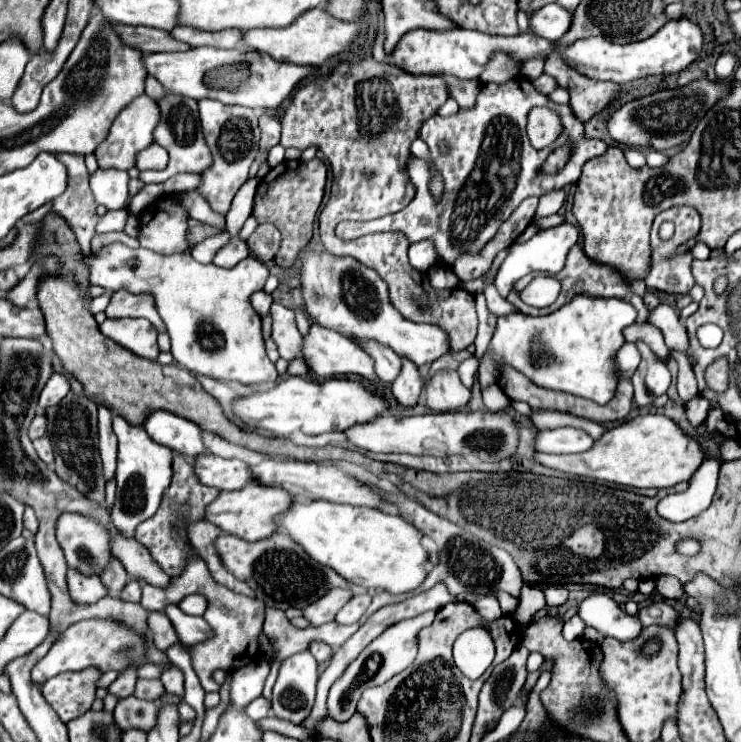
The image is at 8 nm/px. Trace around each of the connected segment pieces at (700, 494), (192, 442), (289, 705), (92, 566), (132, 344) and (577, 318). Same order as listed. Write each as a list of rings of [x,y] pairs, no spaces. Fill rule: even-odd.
[[[705,455],[701,467],[693,473],[689,487],[681,493],[671,493],[662,498],[657,505],[657,513],[669,521],[685,521],[711,505],[717,475],[719,475],[721,461],[715,455]]]
[[[151,411],[143,423],[143,429],[153,437],[153,441],[167,445],[169,449],[181,453],[181,455],[191,455],[197,457],[205,453],[205,445],[201,441],[201,429],[175,413],[169,411]]]
[[[309,649],[287,657],[273,687],[273,711],[279,719],[303,723],[315,703],[317,685],[317,661]]]
[[[63,513],[57,519],[57,541],[65,553],[67,565],[83,575],[101,575],[103,569],[113,561],[109,531],[93,517],[85,517],[81,513]]]
[[[105,319],[101,333],[139,357],[155,361],[159,355],[157,329],[147,319]]]
[[[575,297],[569,305],[545,317],[527,317],[523,313],[499,317],[495,335],[479,365],[479,383],[481,387],[497,383],[501,365],[509,361],[509,365],[545,389],[573,393],[605,405],[617,389],[613,355],[625,343],[621,331],[633,325],[635,317],[637,309],[629,301],[593,297]]]

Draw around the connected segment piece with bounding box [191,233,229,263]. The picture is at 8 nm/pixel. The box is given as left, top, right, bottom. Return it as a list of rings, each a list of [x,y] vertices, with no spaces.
[[[221,233],[221,235],[213,235],[205,241],[201,241],[199,245],[195,245],[195,249],[191,251],[191,255],[199,261],[199,263],[211,263],[215,253],[229,241],[229,235],[227,233]]]

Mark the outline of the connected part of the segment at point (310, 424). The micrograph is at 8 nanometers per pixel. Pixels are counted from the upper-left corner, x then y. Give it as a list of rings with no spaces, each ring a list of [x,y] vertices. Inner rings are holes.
[[[285,377],[273,389],[251,391],[249,395],[237,397],[233,401],[233,413],[249,427],[269,431],[275,437],[285,437],[293,431],[303,431],[307,435],[319,435],[329,431],[349,429],[357,421],[371,421],[373,417],[387,411],[383,397],[373,395],[361,383],[351,379],[325,379],[311,381],[305,377]]]

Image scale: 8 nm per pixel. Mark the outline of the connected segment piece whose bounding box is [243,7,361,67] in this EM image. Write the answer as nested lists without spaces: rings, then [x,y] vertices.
[[[309,9],[297,21],[283,29],[249,29],[243,33],[243,45],[247,49],[255,49],[259,53],[265,53],[273,57],[275,61],[295,63],[295,65],[321,65],[331,55],[341,53],[349,43],[355,41],[359,35],[359,23],[345,23],[337,21],[335,17],[329,17],[325,9]]]

